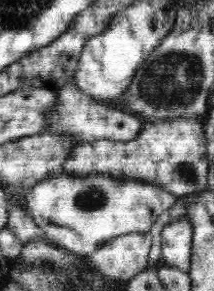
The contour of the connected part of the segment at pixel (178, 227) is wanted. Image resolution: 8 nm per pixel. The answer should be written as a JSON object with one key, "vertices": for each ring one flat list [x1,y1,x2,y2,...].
{"vertices":[[187,216,164,226,161,233,162,252,159,260,163,265,188,273,191,266,193,225]]}

